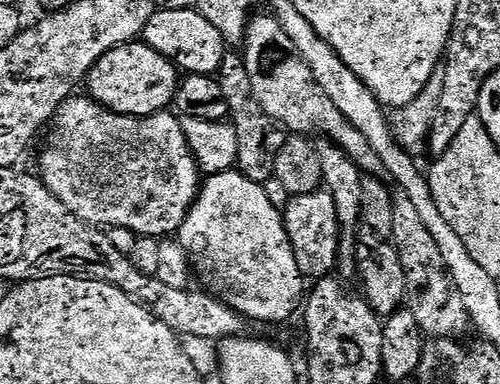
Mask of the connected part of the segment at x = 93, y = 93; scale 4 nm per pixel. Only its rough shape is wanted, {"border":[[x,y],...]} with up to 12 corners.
{"border":[[142,41],[105,53],[85,80],[118,115],[171,106],[181,75]]}

